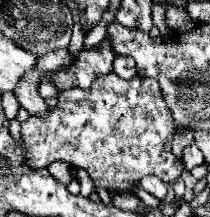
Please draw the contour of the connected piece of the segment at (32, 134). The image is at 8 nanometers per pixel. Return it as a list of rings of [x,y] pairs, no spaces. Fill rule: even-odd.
[[[116,73],[102,75],[88,91],[62,91],[58,105],[46,117],[30,115],[20,129],[28,167],[42,169],[54,161],[64,161],[74,169],[88,171],[94,187],[112,191],[132,191],[146,175],[174,183],[184,171],[170,149],[174,131],[174,119],[158,83],[146,77],[126,81]]]

